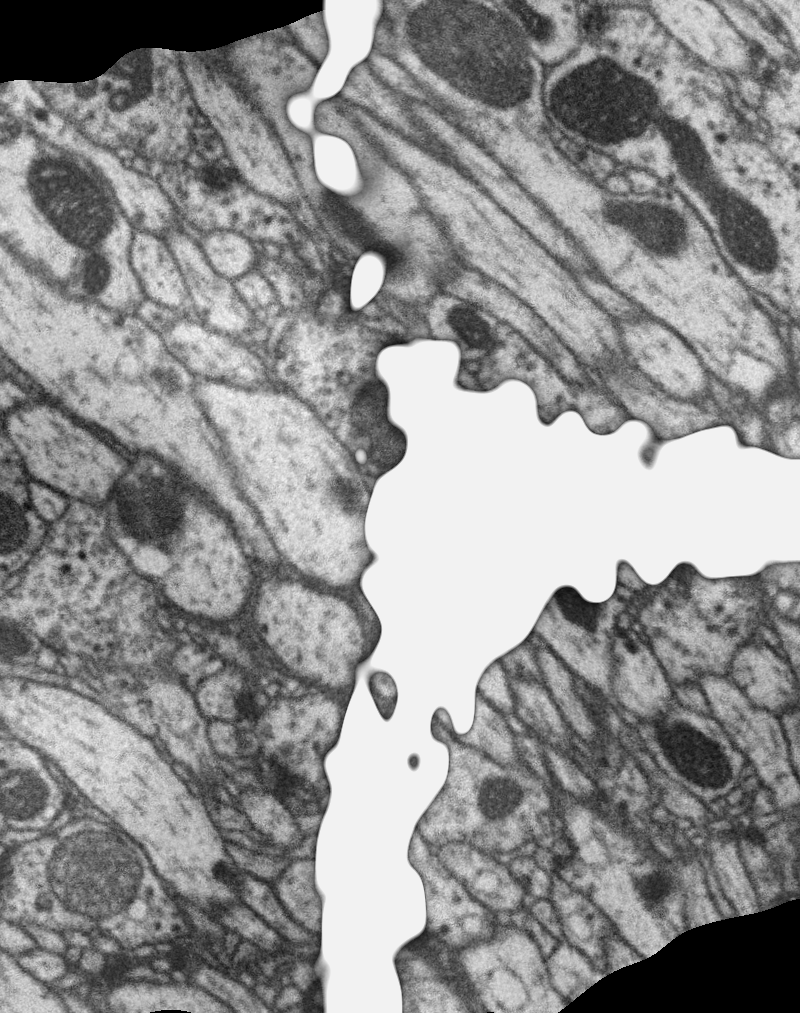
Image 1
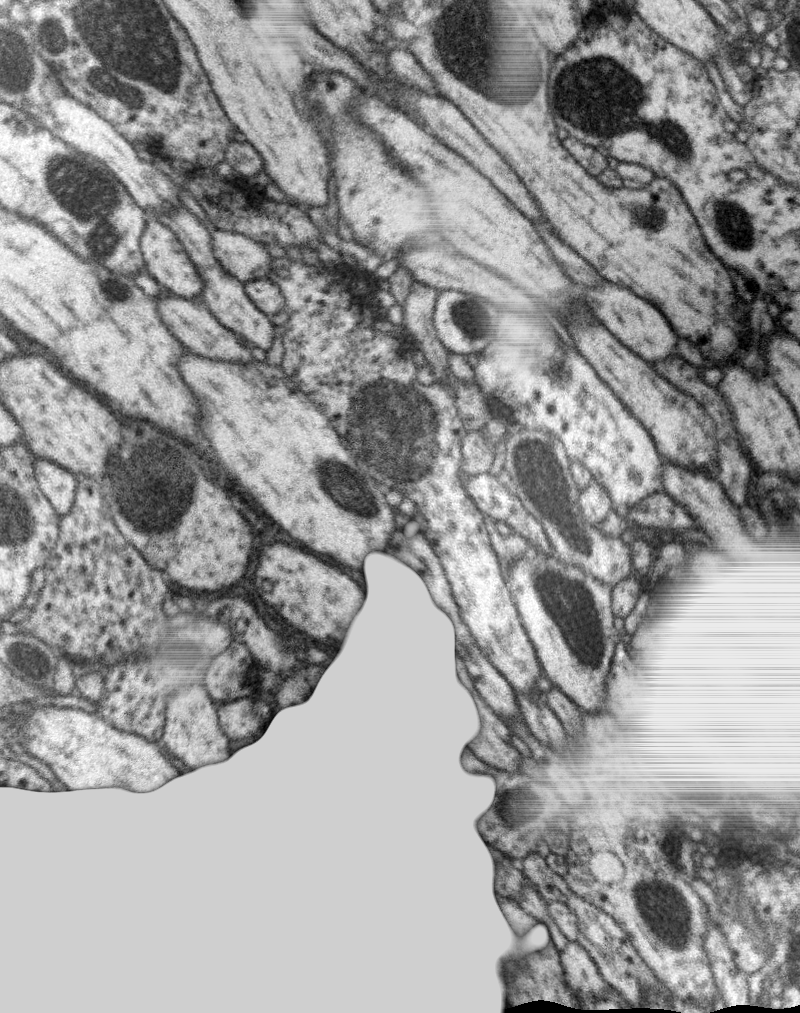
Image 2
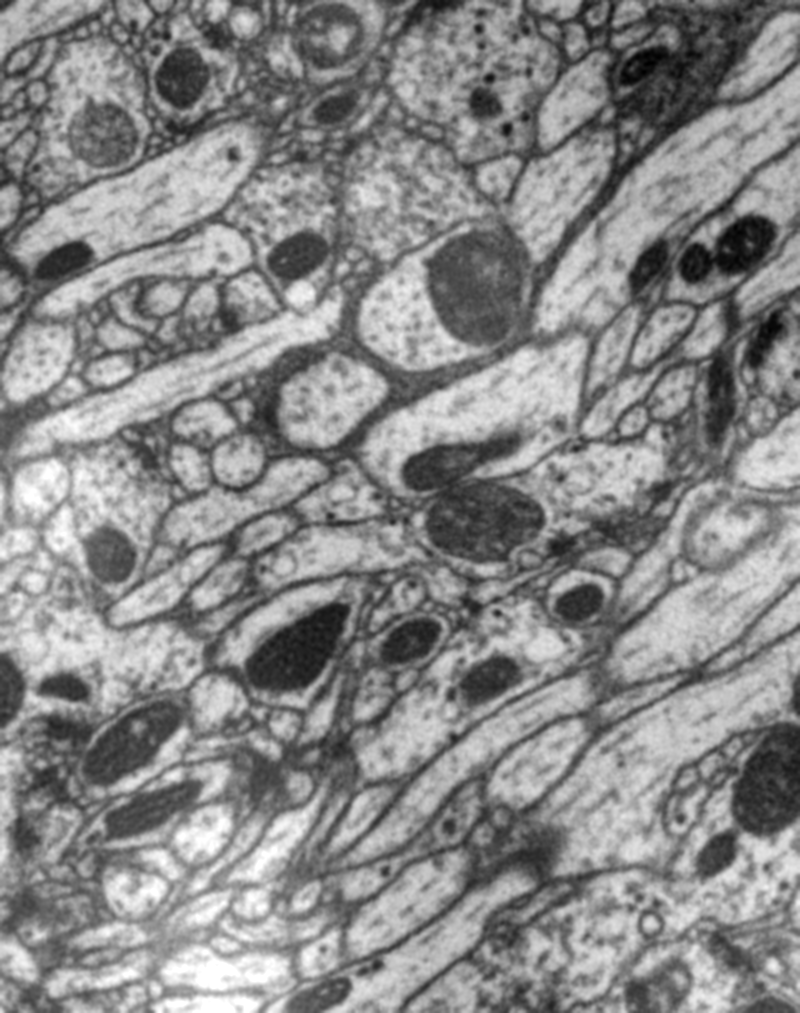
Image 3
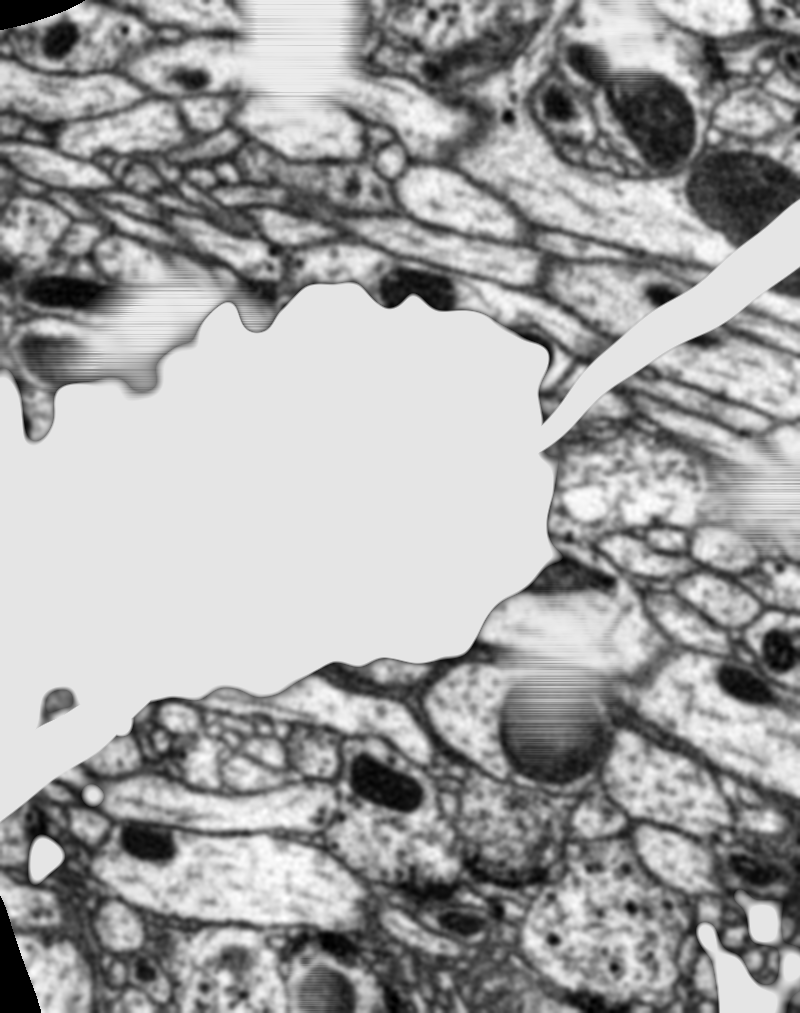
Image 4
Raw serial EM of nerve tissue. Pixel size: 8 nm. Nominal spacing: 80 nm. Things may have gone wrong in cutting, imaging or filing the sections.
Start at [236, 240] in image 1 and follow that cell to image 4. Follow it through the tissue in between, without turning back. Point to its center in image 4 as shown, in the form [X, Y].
[718, 546]

